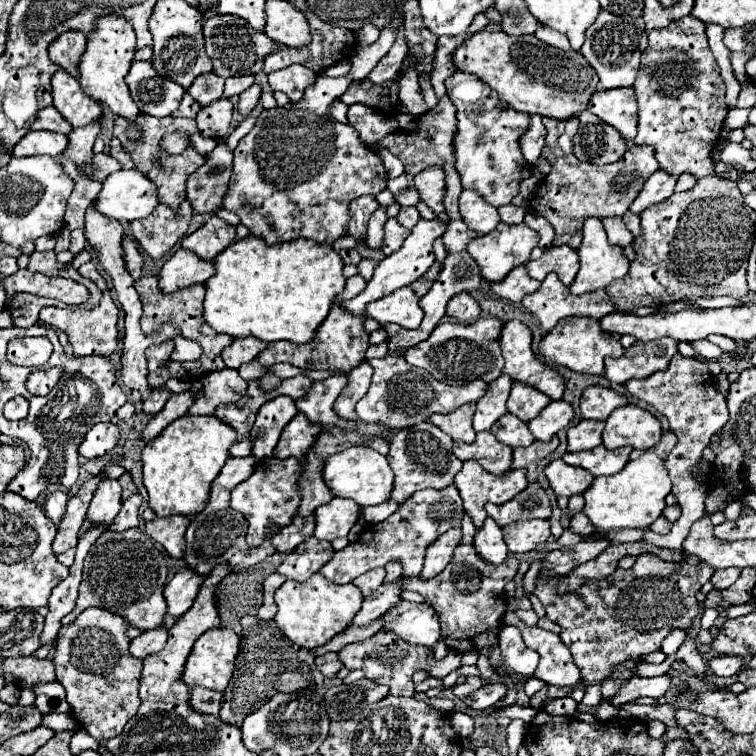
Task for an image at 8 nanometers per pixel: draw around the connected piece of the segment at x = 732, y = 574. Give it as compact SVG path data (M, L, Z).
M729 567L729 569L719 569L719 571L715 571L715 573L713 573L713 577L711 577L711 583L715 585L715 589L723 591L723 589L731 587L731 585L733 585L733 583L737 581L739 573L741 573L741 569L737 569L737 567Z

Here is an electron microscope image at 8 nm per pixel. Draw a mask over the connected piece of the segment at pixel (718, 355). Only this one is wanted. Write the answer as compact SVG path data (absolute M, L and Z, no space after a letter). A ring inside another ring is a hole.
M703 339L703 341L695 341L693 347L697 349L699 357L703 357L703 359L707 359L707 361L721 361L721 359L723 359L723 351L721 351L717 345L709 343L707 339Z

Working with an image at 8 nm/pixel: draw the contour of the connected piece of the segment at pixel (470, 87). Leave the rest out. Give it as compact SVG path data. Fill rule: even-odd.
M455 71L445 81L447 95L457 107L457 133L453 137L455 169L461 175L463 189L475 189L489 205L511 203L519 193L521 179L531 175L531 167L521 155L519 135L529 125L529 115L501 105L497 95L475 75Z

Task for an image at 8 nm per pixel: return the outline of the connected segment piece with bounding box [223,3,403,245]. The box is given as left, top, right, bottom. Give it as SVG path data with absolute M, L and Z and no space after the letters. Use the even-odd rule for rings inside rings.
M395 3L393 17L391 17L389 25L381 29L379 39L373 45L361 47L361 49L357 49L353 53L353 59L351 59L353 69L351 69L351 73L347 77L335 77L333 79L333 77L327 77L327 75L319 75L317 83L305 91L305 95L303 95L303 99L299 103L289 103L287 107L275 107L275 109L263 111L257 117L257 125L249 131L249 135L245 135L239 141L237 149L233 151L233 155L241 157L241 165L237 165L237 163L233 165L233 175L231 175L227 193L223 197L223 209L229 209L229 211L237 213L241 223L251 229L251 235L263 237L267 241L267 245L293 241L293 239L299 239L299 237L311 239L317 245L333 243L341 235L345 235L345 231L347 231L349 203L355 197L377 195L379 191L387 189L387 173L385 173L383 161L365 143L361 143L361 139L359 139L359 135L357 135L357 131L353 127L347 127L347 125L335 121L327 111L329 111L329 105L347 91L347 87L351 85L353 79L365 79L371 73L371 69L379 63L379 59L393 45L401 23L403 23L403 17L399 13L399 3ZM305 119L311 121L309 127L301 127L301 129L295 127L295 123L299 123L299 121L303 123ZM277 191L283 191L289 197L291 205L287 205L287 209L291 209L291 219L293 219L291 225L285 223L285 225L279 225L279 229L275 229L273 223L269 221L271 215L263 215L261 213L263 203L267 199L271 199Z

